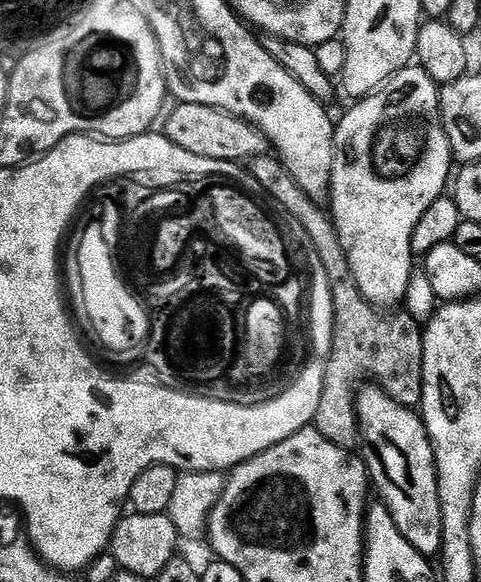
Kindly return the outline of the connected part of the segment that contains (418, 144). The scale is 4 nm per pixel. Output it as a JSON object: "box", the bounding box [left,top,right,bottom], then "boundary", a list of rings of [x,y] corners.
{"box":[329,67,453,307],"boundary":[[[408,67],[401,70],[396,77],[392,77],[379,92],[371,94],[370,97],[356,100],[352,104],[355,106],[343,118],[338,118],[335,126],[335,154],[333,155],[331,183],[329,186],[329,198],[331,197],[329,212],[337,227],[339,242],[343,248],[344,255],[347,257],[351,274],[361,291],[361,295],[366,301],[371,301],[380,307],[398,306],[395,304],[398,301],[400,304],[406,298],[413,272],[413,266],[411,266],[411,261],[413,262],[413,254],[411,252],[413,231],[417,227],[417,223],[421,223],[421,215],[425,215],[425,211],[429,211],[429,207],[433,207],[433,203],[437,203],[437,199],[448,192],[449,182],[453,177],[453,168],[451,169],[451,165],[453,166],[453,154],[451,152],[451,144],[449,143],[449,135],[443,126],[443,112],[439,102],[440,92],[440,86],[435,83],[423,68]]]}

